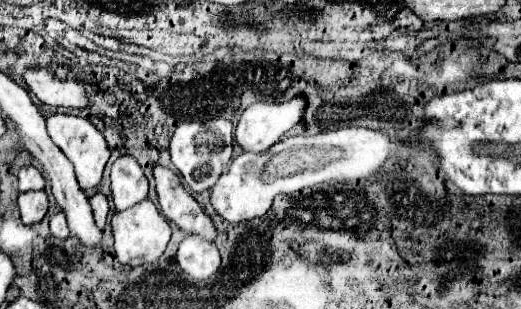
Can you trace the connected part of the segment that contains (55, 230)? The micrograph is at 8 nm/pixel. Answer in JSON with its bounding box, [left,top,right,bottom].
[51,212,69,240]

